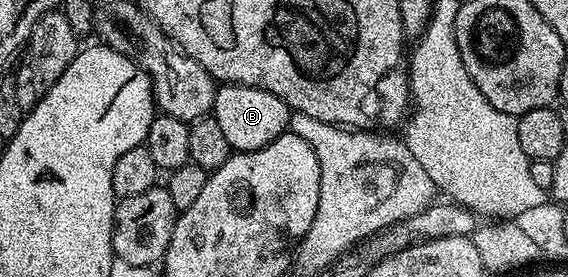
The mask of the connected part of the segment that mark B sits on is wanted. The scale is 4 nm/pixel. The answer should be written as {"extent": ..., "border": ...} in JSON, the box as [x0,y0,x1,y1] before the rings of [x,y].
{"extent":[210,83,290,153],"border":[[[241,83],[217,86],[210,115],[216,119],[223,136],[229,141],[231,150],[236,153],[262,149],[290,127],[290,108],[281,99],[274,97],[274,93]]]}

